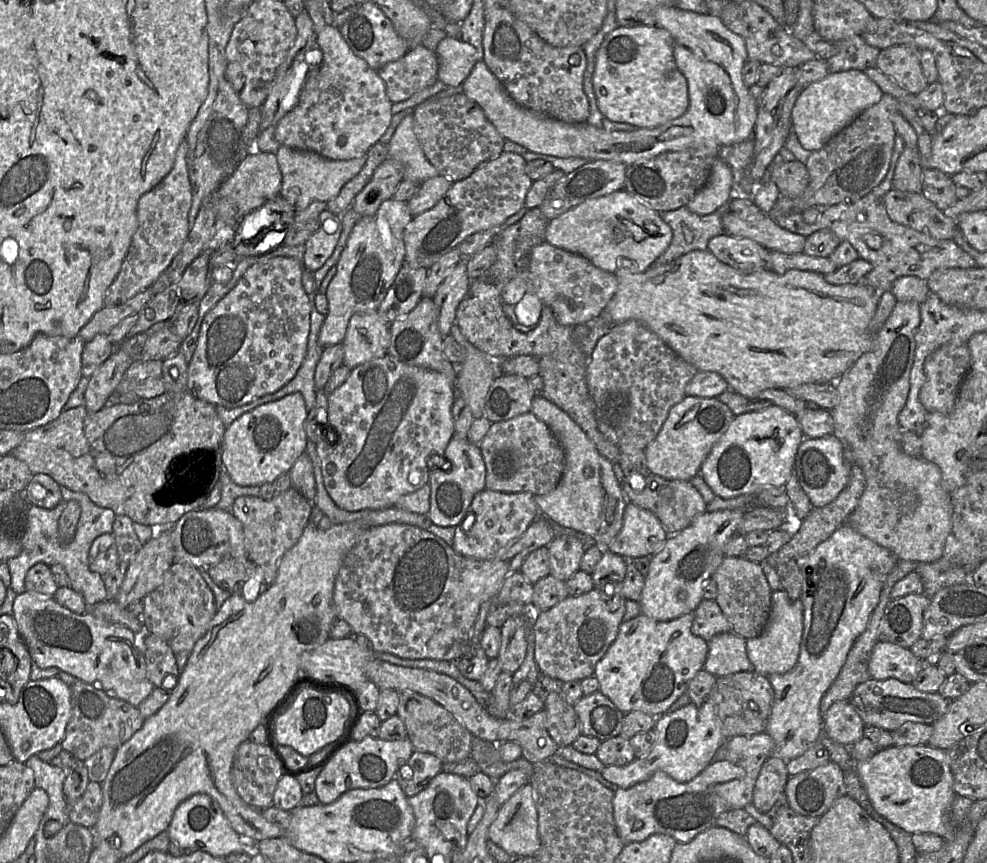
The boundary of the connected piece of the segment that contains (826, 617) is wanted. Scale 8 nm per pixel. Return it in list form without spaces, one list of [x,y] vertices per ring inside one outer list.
[[[843,524],[811,553],[797,560],[802,574],[800,600],[803,604],[803,633],[795,666],[783,674],[767,676],[774,697],[764,733],[774,741],[771,757],[790,761],[818,742],[823,734],[823,716],[820,702],[838,676],[856,639],[864,632],[876,608],[888,574],[898,558],[886,548],[860,534],[850,524]]]

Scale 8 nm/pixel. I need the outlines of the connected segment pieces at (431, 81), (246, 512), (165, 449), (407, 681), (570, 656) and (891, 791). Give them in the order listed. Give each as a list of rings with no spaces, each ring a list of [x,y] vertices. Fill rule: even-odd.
[[[421,44],[402,58],[383,66],[378,74],[385,83],[389,100],[394,104],[434,85],[438,80],[438,70],[435,52]]]
[[[294,487],[271,500],[259,496],[240,496],[234,501],[230,511],[243,525],[248,558],[263,572],[260,592],[274,582],[280,560],[298,542],[311,519],[312,508],[313,503]]]
[[[189,390],[166,392],[132,404],[105,406],[97,412],[83,405],[63,410],[55,420],[27,431],[22,443],[10,454],[26,463],[32,474],[46,474],[60,486],[86,494],[95,504],[113,510],[116,515],[128,516],[133,522],[160,530],[172,527],[183,515],[196,510],[196,507],[189,509],[189,497],[187,504],[176,504],[174,486],[165,482],[168,463],[181,454],[199,460],[207,458],[215,464],[217,483],[224,468],[222,452],[226,428],[216,406],[197,398]]]
[[[378,658],[367,663],[366,675],[379,690],[392,689],[397,692],[411,690],[433,700],[450,712],[474,737],[495,744],[506,741],[519,744],[522,756],[532,764],[551,759],[559,747],[547,731],[544,709],[521,721],[511,717],[496,718],[478,703],[466,687],[451,677],[426,669],[394,665]]]
[[[618,583],[594,587],[579,596],[567,596],[548,610],[533,612],[534,659],[540,674],[562,682],[581,681],[592,676],[597,662],[617,637],[625,602],[621,583]]]
[[[892,745],[868,760],[856,762],[855,770],[866,789],[873,808],[888,821],[910,834],[935,834],[944,841],[953,838],[956,828],[952,823],[951,805],[956,793],[946,751],[930,745]]]

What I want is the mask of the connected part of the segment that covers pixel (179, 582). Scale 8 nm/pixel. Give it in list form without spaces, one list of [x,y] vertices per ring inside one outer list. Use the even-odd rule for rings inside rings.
[[[173,563],[162,583],[142,601],[145,633],[159,636],[175,654],[190,654],[196,642],[207,632],[217,612],[213,592],[203,579],[200,569],[186,563]]]

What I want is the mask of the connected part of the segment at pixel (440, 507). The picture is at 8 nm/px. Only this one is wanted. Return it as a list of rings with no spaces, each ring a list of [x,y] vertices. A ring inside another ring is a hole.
[[[454,435],[443,456],[451,463],[451,468],[430,470],[428,483],[431,494],[428,516],[438,526],[456,527],[465,516],[473,497],[485,489],[486,468],[479,446],[469,442],[467,438]]]

